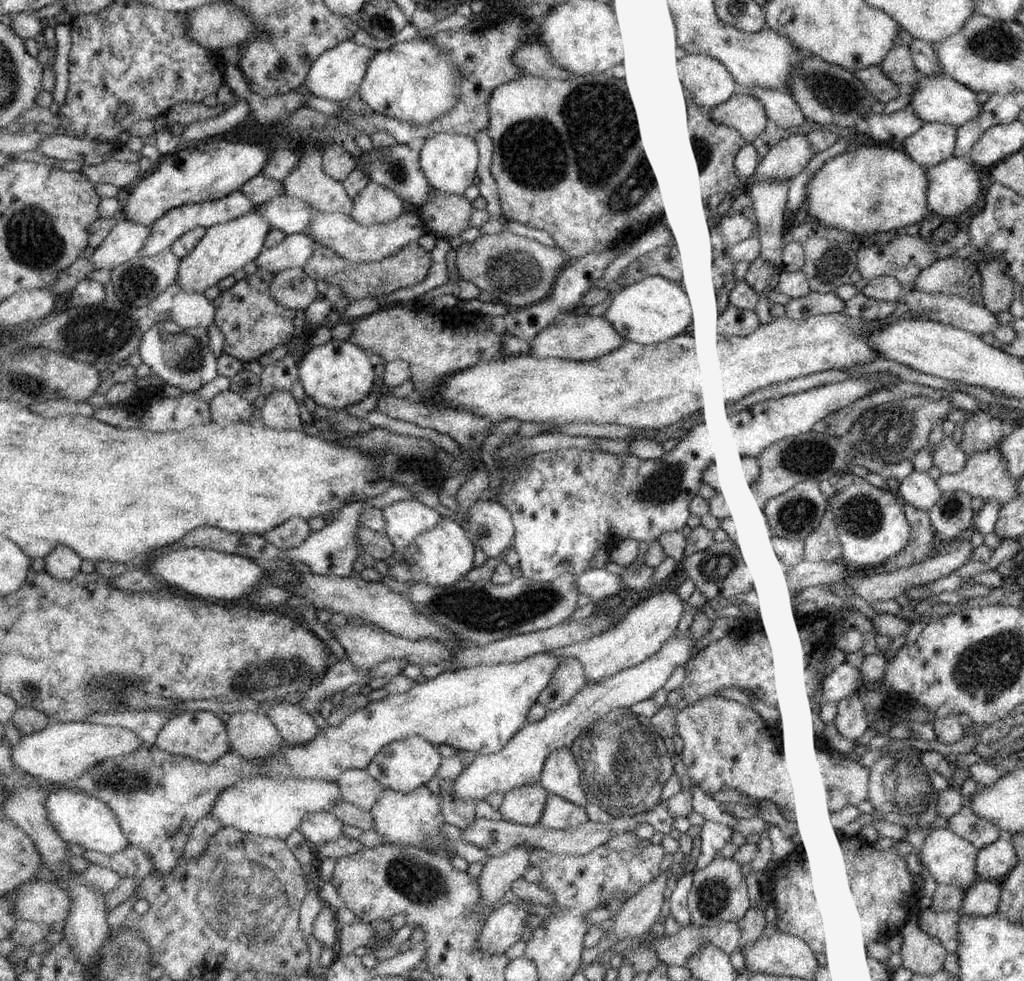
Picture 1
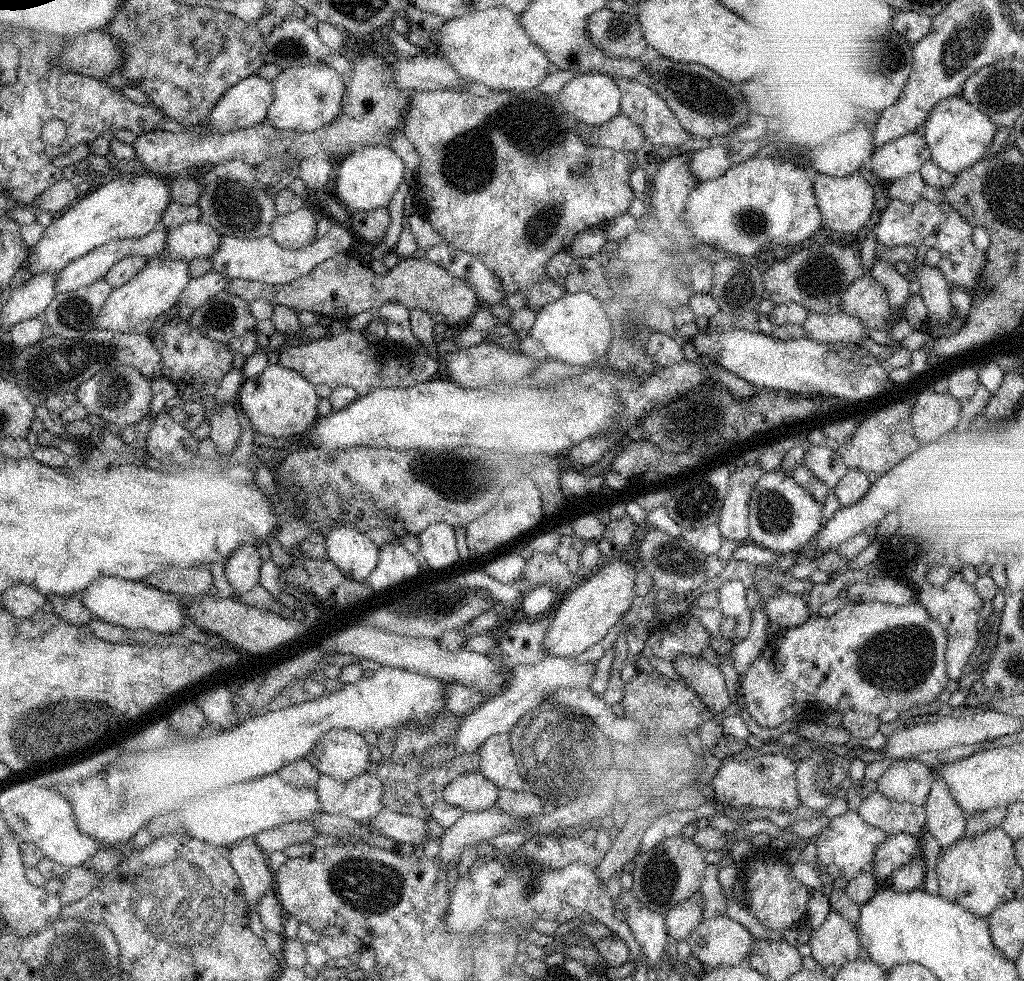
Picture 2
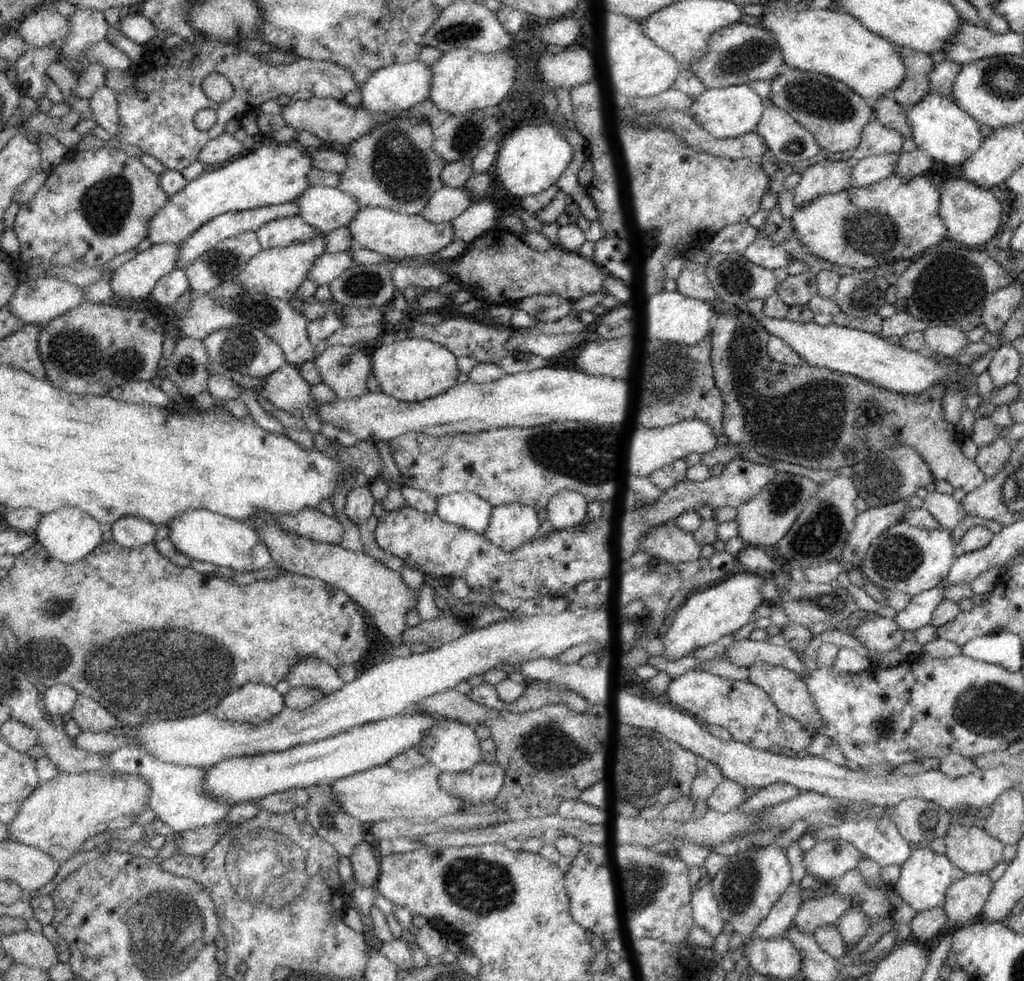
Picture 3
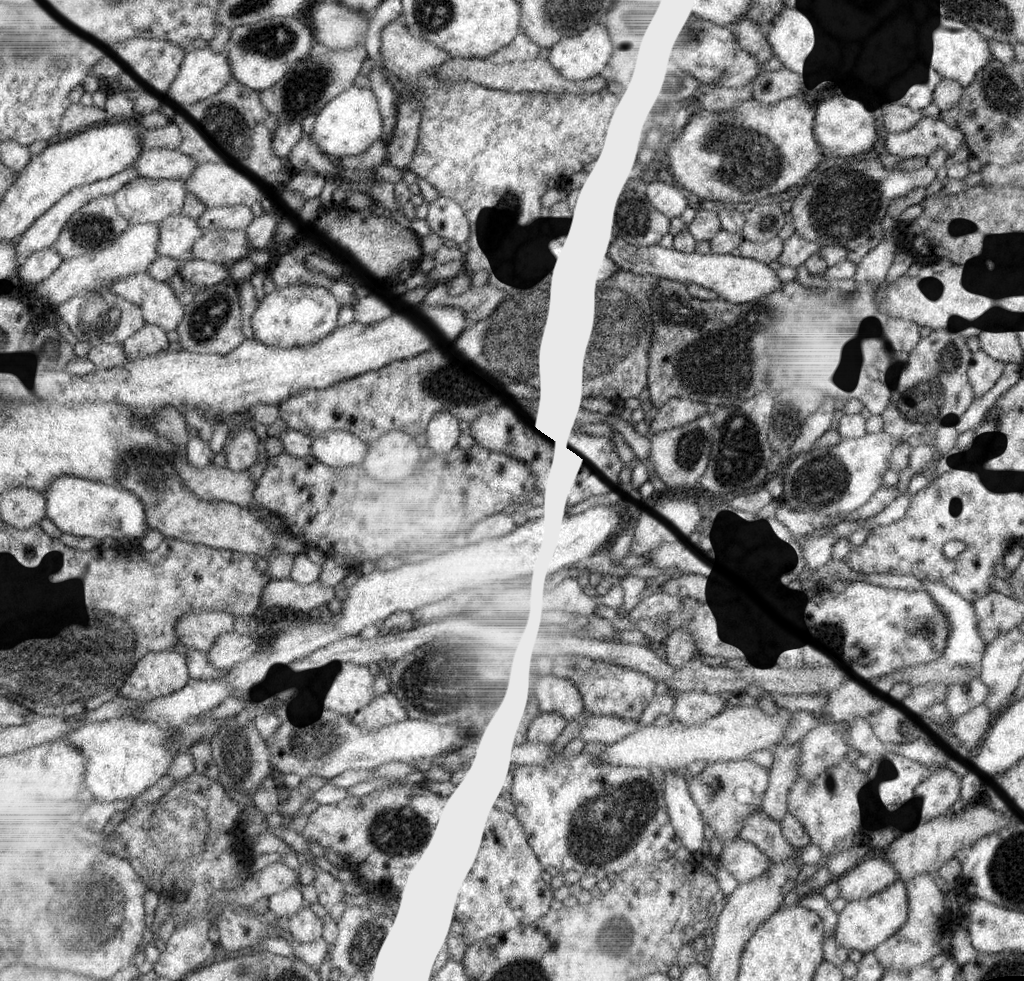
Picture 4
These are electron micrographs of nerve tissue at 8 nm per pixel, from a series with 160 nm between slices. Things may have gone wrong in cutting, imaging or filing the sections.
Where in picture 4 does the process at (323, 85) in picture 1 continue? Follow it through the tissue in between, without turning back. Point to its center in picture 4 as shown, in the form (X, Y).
(204, 73)

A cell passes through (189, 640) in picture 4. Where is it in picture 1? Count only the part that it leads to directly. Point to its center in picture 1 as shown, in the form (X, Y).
(299, 727)

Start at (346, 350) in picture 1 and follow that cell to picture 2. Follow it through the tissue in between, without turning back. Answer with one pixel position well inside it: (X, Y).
(281, 403)

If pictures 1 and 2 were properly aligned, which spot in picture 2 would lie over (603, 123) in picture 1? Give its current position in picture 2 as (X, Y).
(538, 126)

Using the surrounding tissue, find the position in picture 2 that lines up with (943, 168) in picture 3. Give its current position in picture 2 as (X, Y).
(800, 155)

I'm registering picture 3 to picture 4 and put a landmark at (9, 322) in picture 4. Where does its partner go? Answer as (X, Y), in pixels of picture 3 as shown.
(139, 345)

